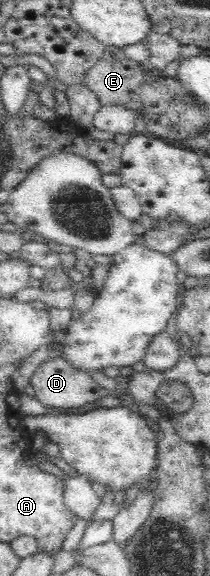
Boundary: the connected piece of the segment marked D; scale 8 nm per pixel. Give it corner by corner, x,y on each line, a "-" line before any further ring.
62,356
47,358
32,374
30,381
33,385
36,397
43,406
51,408
74,408
78,409
89,402
98,401
103,396
112,394
101,384
97,383
85,370
73,366

